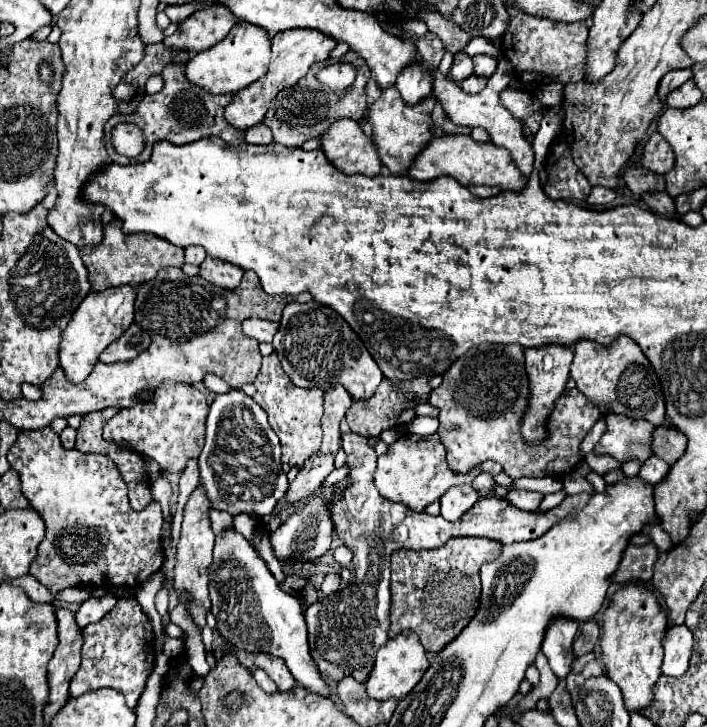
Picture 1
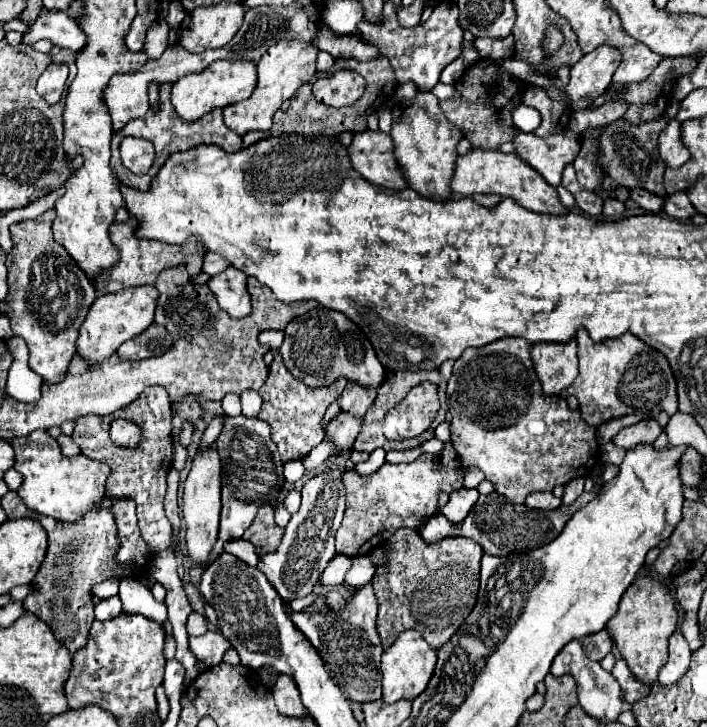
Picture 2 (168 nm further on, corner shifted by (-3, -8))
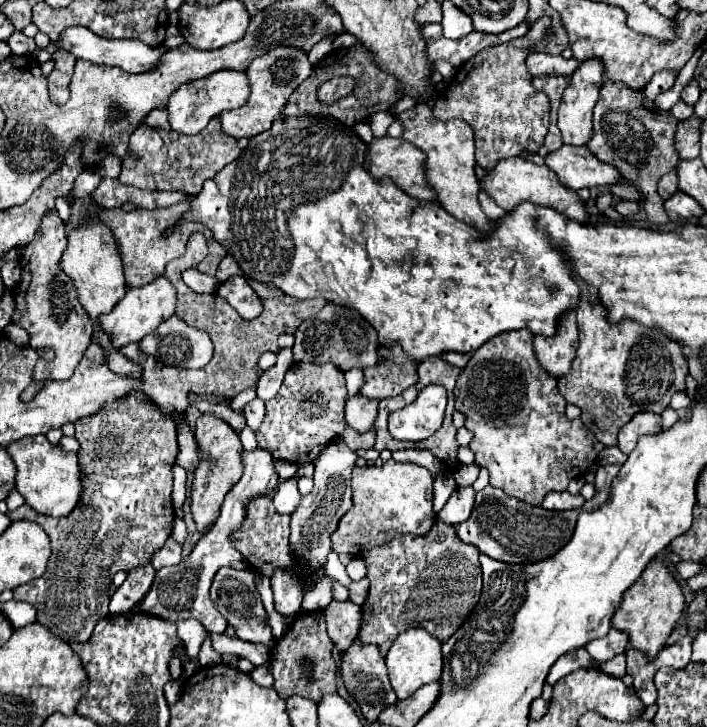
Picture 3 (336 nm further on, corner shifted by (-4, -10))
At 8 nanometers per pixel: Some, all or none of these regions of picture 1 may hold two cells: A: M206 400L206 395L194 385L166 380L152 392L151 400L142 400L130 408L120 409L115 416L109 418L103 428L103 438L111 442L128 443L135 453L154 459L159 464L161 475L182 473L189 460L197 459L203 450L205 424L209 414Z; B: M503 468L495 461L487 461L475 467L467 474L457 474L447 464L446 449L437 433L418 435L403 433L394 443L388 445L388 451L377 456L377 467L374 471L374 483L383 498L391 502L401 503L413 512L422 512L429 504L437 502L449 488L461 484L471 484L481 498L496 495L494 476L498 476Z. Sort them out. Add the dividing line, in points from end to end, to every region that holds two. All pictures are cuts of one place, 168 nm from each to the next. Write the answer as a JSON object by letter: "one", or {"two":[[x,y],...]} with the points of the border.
{"A":"one","B":{"two":[[493,477],[486,471],[481,471],[473,478],[471,483]]}}

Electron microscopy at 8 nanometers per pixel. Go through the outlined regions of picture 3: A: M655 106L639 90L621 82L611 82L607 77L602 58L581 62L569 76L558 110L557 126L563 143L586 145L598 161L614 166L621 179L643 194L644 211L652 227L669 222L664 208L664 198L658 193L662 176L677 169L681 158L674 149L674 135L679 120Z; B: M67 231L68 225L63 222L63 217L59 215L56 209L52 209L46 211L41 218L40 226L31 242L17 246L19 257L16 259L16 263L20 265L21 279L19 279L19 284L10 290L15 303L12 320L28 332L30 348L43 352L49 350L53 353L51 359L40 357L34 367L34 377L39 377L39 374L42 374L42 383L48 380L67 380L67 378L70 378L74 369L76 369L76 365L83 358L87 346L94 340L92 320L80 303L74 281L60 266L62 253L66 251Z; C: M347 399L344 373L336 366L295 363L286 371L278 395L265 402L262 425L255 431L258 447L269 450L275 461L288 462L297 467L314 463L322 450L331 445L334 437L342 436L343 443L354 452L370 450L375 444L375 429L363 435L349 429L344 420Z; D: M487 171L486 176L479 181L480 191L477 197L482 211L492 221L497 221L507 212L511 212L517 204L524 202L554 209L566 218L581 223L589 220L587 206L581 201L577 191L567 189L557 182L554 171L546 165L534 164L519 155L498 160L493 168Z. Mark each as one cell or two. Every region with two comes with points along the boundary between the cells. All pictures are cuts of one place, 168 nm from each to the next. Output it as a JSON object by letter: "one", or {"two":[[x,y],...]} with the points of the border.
{"A":{"two":[[605,73],[602,76],[598,99],[592,110],[592,132],[586,144]]},"B":"one","C":"one","D":{"two":[[480,191],[483,191],[506,212]]}}

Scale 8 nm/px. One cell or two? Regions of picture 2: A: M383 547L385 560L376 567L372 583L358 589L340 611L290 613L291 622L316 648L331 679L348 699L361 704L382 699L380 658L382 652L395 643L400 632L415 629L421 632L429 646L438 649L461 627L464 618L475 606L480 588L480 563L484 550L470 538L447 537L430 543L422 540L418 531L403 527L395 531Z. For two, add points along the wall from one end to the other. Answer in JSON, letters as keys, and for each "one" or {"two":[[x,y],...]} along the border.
{"A":{"two":[[372,583],[377,603],[375,627],[381,647],[384,650]]}}

